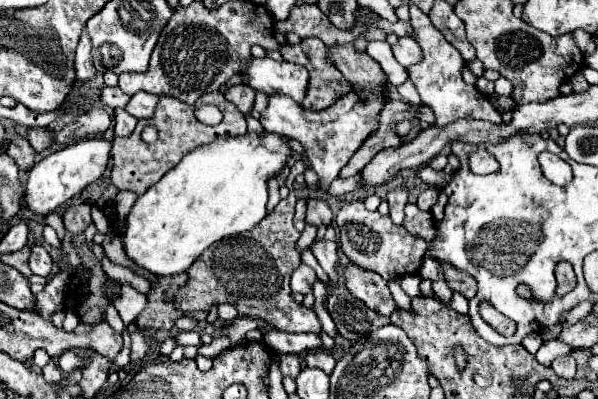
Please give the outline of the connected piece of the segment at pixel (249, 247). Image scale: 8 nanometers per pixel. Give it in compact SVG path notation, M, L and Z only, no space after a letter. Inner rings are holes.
M291 192L281 200L273 212L269 212L253 230L225 238L209 246L197 262L187 270L189 282L177 292L175 306L181 310L205 310L209 312L213 304L233 304L239 316L261 318L273 328L283 332L311 332L321 334L321 322L313 308L305 308L291 298L289 278L293 270L301 264L301 256L295 250L299 232L293 226L295 194Z

